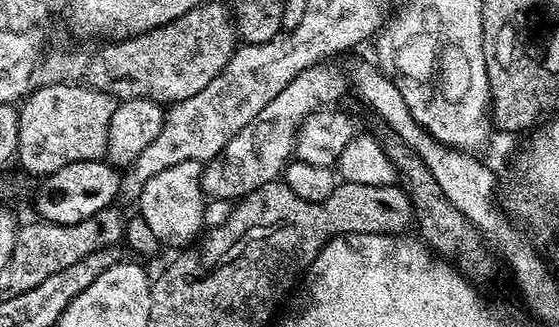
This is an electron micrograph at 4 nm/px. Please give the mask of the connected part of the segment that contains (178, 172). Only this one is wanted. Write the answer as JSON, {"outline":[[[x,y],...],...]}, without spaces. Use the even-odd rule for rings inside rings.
{"outline":[[[183,161],[173,167],[169,167],[159,174],[155,174],[147,180],[146,184],[138,193],[137,200],[139,200],[139,216],[149,224],[153,234],[157,236],[162,245],[169,246],[183,246],[185,248],[189,243],[192,244],[200,237],[204,229],[203,222],[205,220],[205,200],[207,201],[207,194],[202,184],[202,175],[204,165],[197,161]]]}

